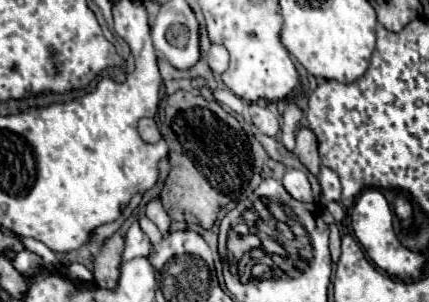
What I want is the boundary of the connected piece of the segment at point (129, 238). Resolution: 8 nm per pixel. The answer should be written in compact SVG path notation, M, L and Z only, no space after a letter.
M133 222L125 236L125 250L121 254L123 262L133 260L135 256L149 256L149 252L151 252L151 242L149 242L147 234L139 228L137 222Z

